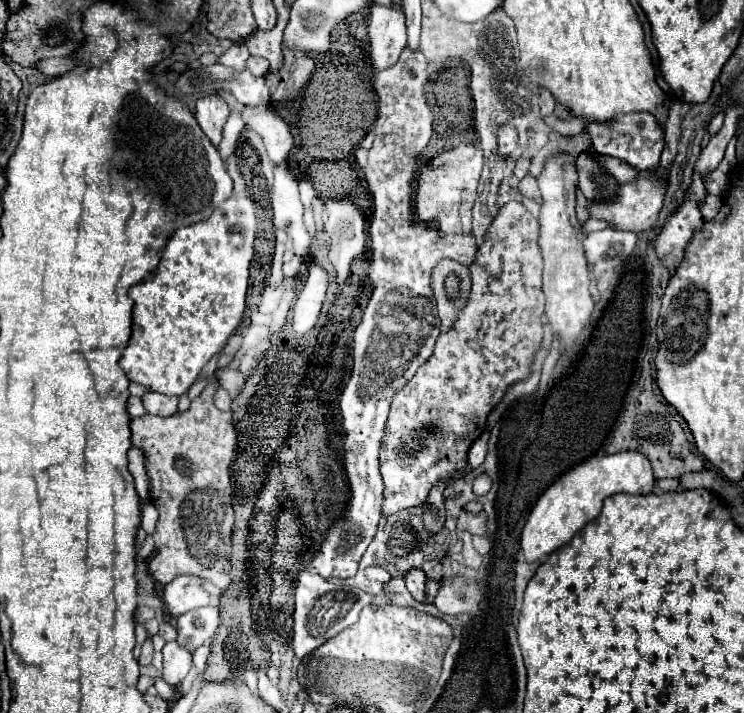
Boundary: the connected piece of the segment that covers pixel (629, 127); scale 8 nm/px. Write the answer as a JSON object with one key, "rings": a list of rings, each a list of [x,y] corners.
{"rings":[[[638,112],[638,114],[626,114],[626,116],[616,116],[614,120],[610,120],[608,124],[584,124],[584,120],[578,118],[570,118],[570,120],[560,120],[554,114],[544,118],[547,126],[555,132],[562,132],[566,136],[572,134],[580,134],[586,132],[594,144],[594,148],[600,154],[606,156],[614,156],[620,158],[624,162],[628,162],[630,166],[638,168],[638,170],[648,170],[648,168],[656,168],[660,162],[660,154],[664,148],[664,130],[658,126],[658,122],[654,120],[654,116],[648,116],[646,112]]]}

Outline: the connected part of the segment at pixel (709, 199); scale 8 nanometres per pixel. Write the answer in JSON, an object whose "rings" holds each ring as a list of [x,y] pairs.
{"rings":[[[708,194],[708,196],[706,196],[706,202],[704,202],[704,206],[702,206],[702,216],[704,216],[704,220],[714,218],[714,216],[720,212],[720,208],[722,208],[722,198],[720,198],[720,196],[714,196],[714,194]]]}

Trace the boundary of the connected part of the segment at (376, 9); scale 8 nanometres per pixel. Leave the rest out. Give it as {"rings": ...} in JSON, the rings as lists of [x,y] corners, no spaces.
{"rings":[[[378,4],[370,6],[368,42],[370,42],[372,72],[390,68],[398,62],[398,56],[406,46],[404,12],[398,4],[394,4],[392,8]]]}

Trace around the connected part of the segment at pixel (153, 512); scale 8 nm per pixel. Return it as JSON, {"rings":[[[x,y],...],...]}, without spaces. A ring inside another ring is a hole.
{"rings":[[[146,504],[146,508],[142,510],[142,528],[146,530],[146,534],[154,532],[156,520],[158,520],[158,510],[154,508],[154,504]]]}

